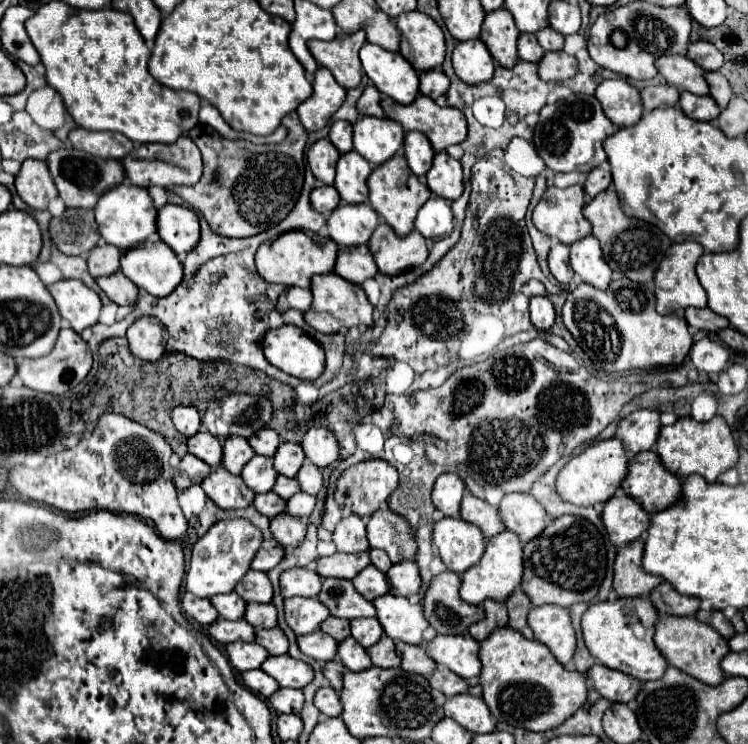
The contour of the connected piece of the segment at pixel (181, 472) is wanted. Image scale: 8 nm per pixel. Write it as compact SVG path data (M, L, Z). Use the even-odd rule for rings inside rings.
M186 454L180 460L180 466L176 468L174 484L178 490L188 488L192 484L200 484L208 474L210 474L210 466L206 466L206 462L202 462L200 458L194 458L192 454Z

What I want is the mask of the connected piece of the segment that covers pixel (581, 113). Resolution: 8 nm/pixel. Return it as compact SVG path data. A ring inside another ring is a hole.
M572 94L556 104L546 104L540 110L540 120L534 128L534 148L546 166L554 172L590 172L606 160L602 148L604 138L614 134L614 124L606 118L600 102L592 94Z

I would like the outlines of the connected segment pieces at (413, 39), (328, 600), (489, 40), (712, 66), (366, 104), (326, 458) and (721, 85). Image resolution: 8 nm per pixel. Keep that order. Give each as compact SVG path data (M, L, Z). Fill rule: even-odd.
M418 10L404 12L396 18L396 24L402 32L400 54L418 72L442 66L446 56L444 32L428 14L422 14Z
M324 578L318 600L330 610L330 616L336 618L370 618L374 616L374 604L362 598L350 580L342 578Z
M506 8L496 10L494 14L486 14L486 22L482 24L482 42L494 56L494 60L506 68L518 62L516 54L516 40L520 36L520 30L514 24L514 18L510 18L510 12Z
M704 40L690 44L688 58L692 62L698 62L698 66L702 66L702 70L718 70L722 66L720 50L714 44L704 42Z
M368 84L364 94L358 100L358 112L360 116L376 116L376 118L384 118L384 112L380 108L380 94L378 90L374 90L374 84Z
M310 428L302 442L300 442L306 458L318 466L318 468L324 468L324 466L330 466L334 464L336 460L340 460L340 448L338 448L338 442L334 438L334 434L326 428Z
M706 72L704 74L708 86L710 86L710 96L718 102L720 108L726 108L730 98L732 98L732 88L726 82L726 78L720 72Z

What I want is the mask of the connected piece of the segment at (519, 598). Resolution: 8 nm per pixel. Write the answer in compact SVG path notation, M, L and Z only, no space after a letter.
M516 588L512 592L512 596L506 600L506 608L508 608L508 626L518 630L524 638L530 640L532 634L530 634L530 628L526 624L526 614L532 608L530 598L526 598L526 594L520 588Z

